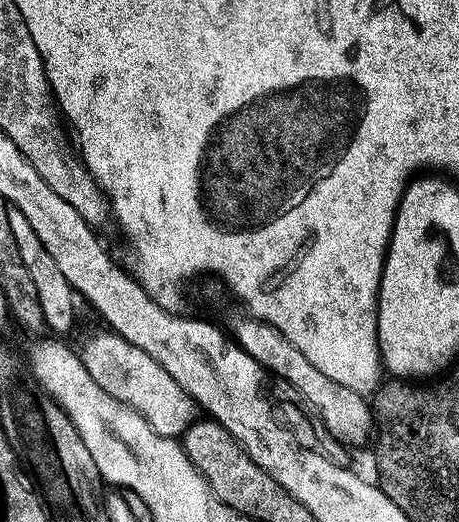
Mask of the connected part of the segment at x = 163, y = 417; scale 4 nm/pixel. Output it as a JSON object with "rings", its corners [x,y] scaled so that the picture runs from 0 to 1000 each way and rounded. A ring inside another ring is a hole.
{"rings":[[[222,632],[216,644],[200,646],[174,667],[174,684],[205,730],[261,770],[296,784],[325,808],[331,824],[340,824],[340,831],[394,837],[434,803],[431,776],[388,738],[383,724],[375,724],[375,716],[366,716],[366,709],[357,709],[357,701],[340,693],[331,678],[314,678],[305,663],[288,663],[288,655],[279,655],[255,636]]]}

